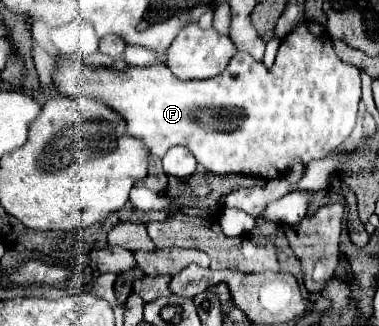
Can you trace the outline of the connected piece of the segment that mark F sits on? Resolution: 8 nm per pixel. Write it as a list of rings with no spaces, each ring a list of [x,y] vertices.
[[[309,20],[283,38],[273,70],[267,70],[261,62],[253,60],[251,54],[237,52],[219,76],[183,82],[161,62],[113,70],[77,54],[61,54],[61,60],[53,64],[53,84],[63,96],[95,98],[107,104],[125,120],[127,134],[139,138],[153,156],[163,158],[171,146],[181,144],[191,150],[201,166],[215,174],[251,174],[267,180],[279,178],[291,163],[306,165],[337,150],[355,128],[361,96],[359,70],[345,64],[333,52],[325,28]]]

